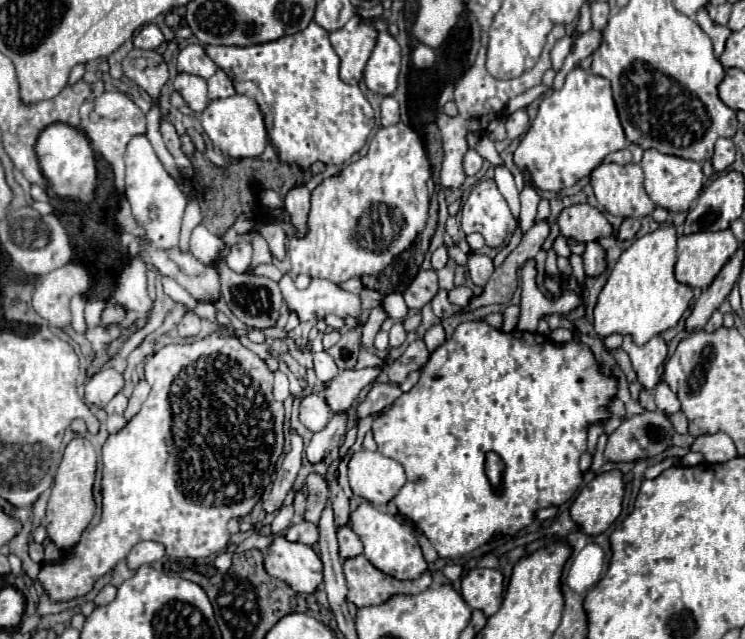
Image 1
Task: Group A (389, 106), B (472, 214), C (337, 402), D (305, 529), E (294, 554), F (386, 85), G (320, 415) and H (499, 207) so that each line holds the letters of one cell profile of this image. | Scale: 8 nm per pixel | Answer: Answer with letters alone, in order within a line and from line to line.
A
B H
C
D
E
F
G

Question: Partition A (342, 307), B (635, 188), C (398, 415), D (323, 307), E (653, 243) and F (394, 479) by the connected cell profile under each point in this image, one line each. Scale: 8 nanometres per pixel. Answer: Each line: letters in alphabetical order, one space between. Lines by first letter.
A D
B
C
E
F

